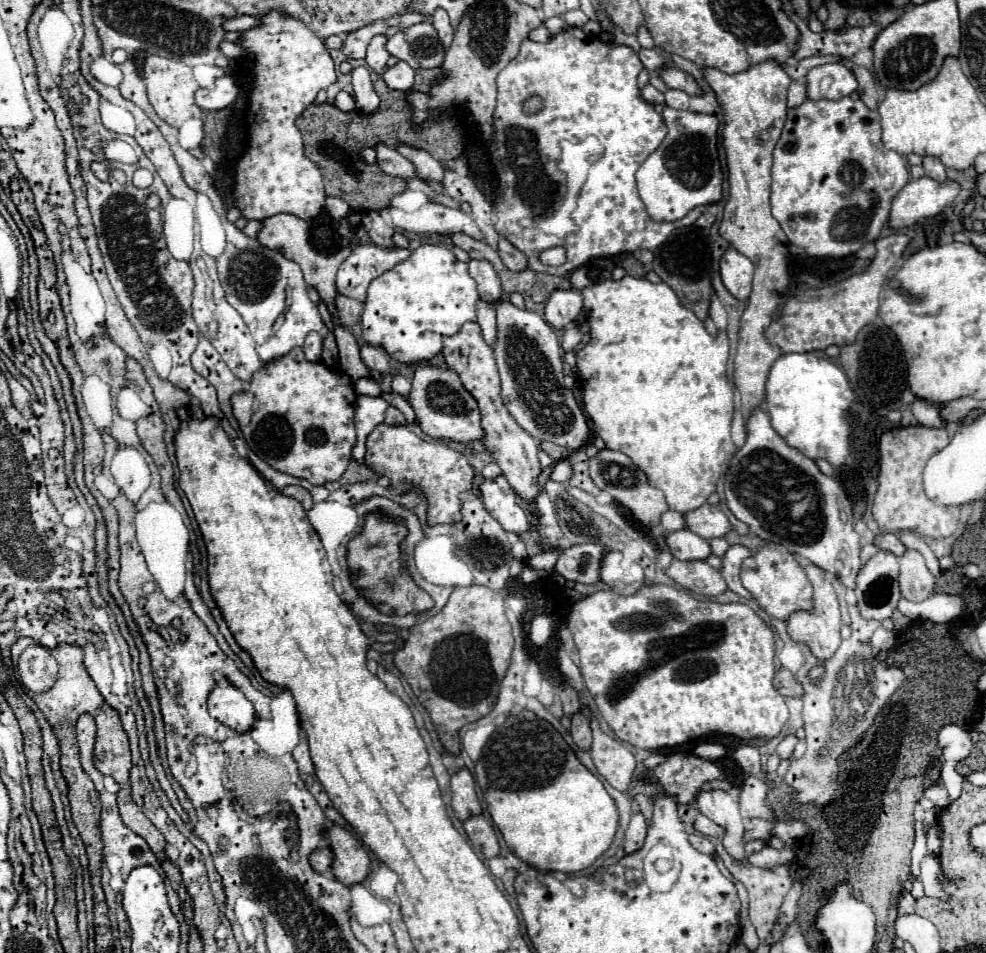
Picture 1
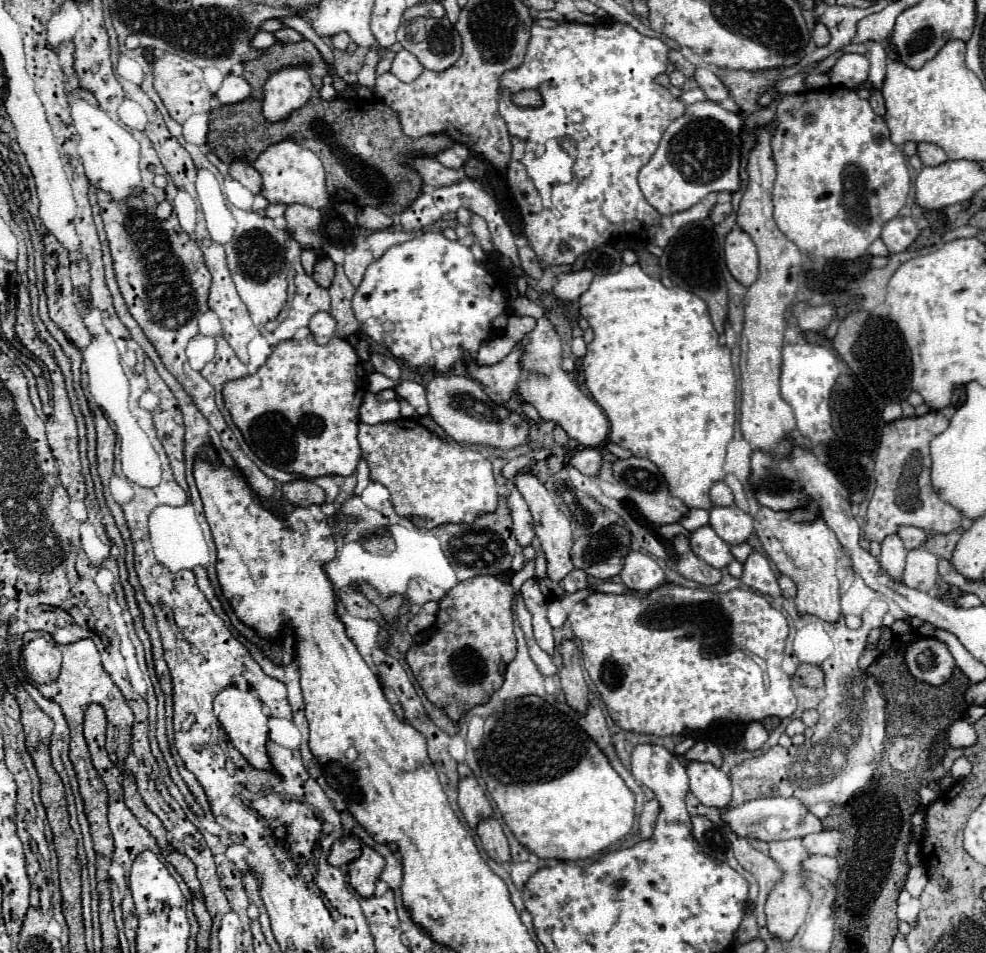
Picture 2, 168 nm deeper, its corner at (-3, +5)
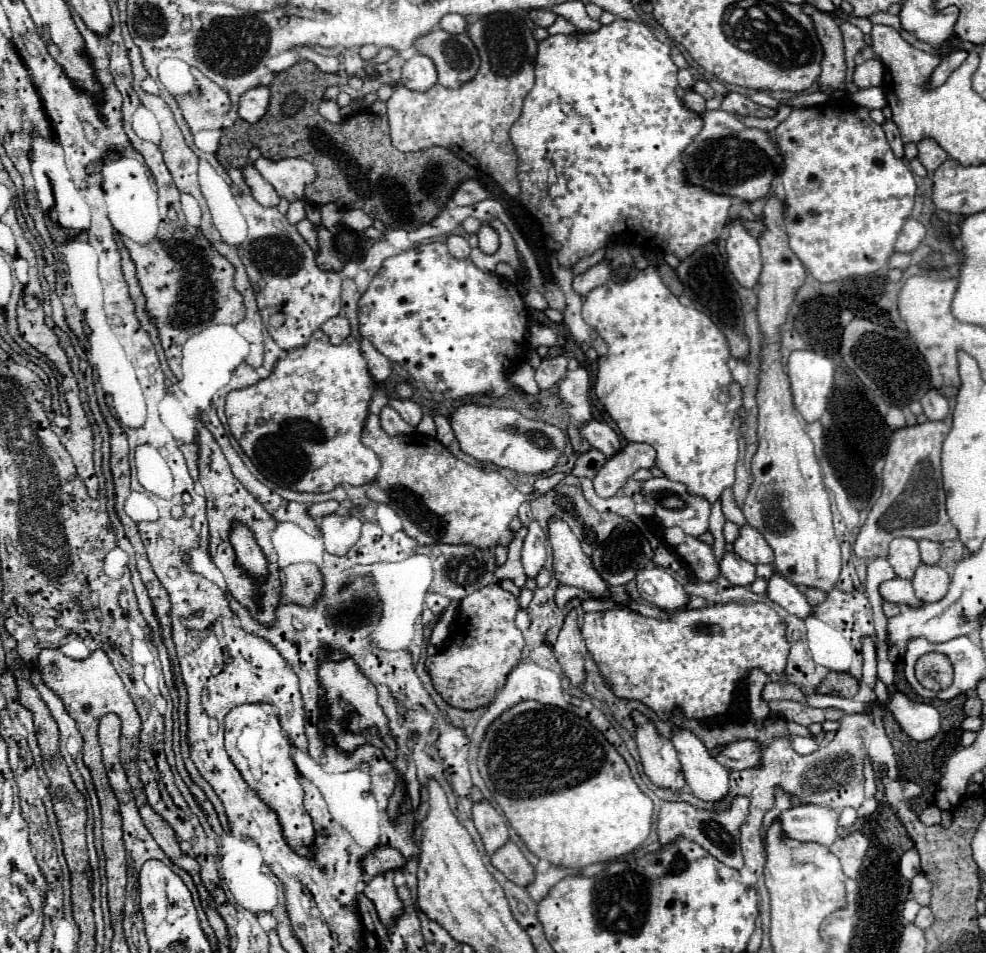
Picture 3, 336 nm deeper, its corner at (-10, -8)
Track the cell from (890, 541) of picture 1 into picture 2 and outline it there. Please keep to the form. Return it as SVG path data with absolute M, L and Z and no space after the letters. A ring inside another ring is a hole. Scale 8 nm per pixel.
M901 527L897 531L897 535L903 539L907 549L917 549L917 547L925 545L925 541L927 541L927 533L919 527Z

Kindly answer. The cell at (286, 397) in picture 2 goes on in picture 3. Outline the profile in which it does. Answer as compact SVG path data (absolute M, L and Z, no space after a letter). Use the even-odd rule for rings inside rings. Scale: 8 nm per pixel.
M316 330L306 346L286 352L268 378L254 386L232 390L226 396L226 418L232 436L238 440L246 456L254 462L260 474L274 484L298 492L330 492L342 484L362 486L370 484L380 470L378 456L360 442L374 390L376 380L366 368L358 340L348 336L340 346L334 346L322 330ZM310 392L316 394L314 402L306 402L304 398Z

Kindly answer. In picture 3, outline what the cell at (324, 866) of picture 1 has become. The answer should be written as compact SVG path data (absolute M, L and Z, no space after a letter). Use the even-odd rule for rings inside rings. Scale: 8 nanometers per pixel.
M374 848L370 854L366 854L362 860L360 860L360 868L364 870L364 874L370 878L370 876L376 876L376 874L382 874L382 872L388 872L388 870L396 870L396 868L402 868L406 864L406 860L402 858L402 854L394 848Z

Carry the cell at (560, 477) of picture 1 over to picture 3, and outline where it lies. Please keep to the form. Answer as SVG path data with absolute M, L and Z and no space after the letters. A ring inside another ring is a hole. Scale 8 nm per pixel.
M628 444L614 458L608 458L606 464L594 476L592 482L594 482L596 494L602 498L614 496L636 470L652 468L654 458L656 458L656 452L652 446Z

